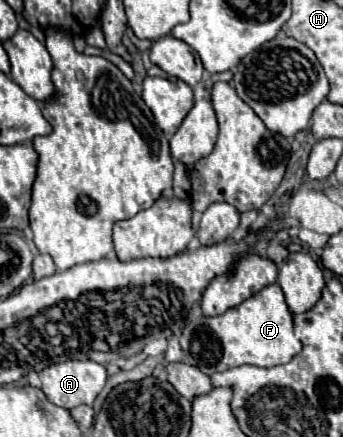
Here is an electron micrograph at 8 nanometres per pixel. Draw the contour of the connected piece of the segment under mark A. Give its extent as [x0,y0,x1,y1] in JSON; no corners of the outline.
[40,360,106,410]

